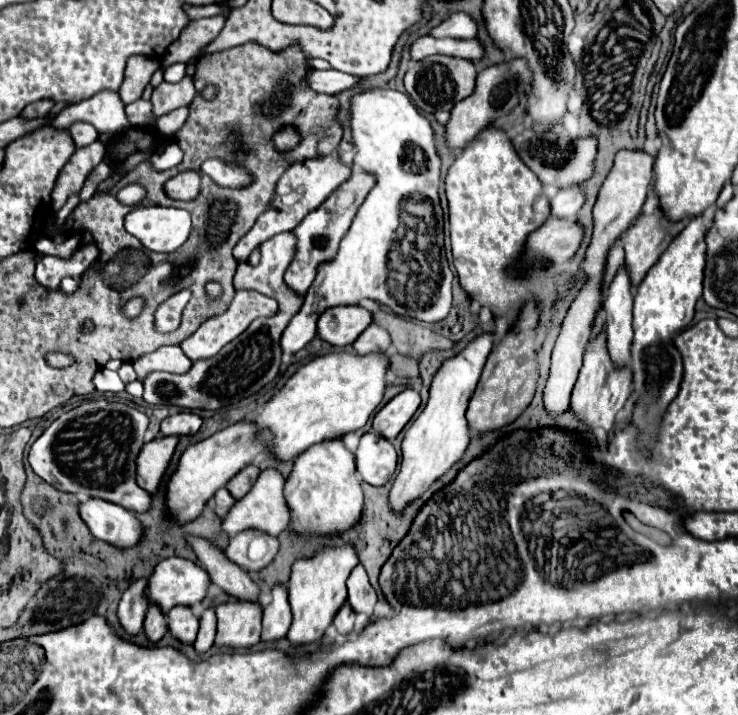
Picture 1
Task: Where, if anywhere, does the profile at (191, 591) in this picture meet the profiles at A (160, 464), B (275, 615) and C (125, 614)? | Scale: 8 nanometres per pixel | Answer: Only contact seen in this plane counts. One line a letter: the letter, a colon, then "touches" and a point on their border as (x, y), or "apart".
A: apart
B: apart
C: touches (144, 592)

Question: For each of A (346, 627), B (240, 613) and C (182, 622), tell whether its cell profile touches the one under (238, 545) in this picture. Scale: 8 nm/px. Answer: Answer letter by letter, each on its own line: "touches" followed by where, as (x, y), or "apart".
A: apart
B: apart
C: apart

